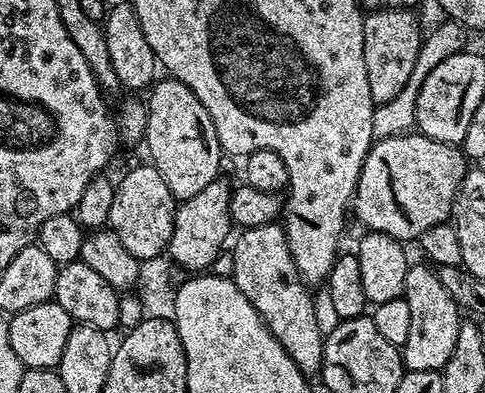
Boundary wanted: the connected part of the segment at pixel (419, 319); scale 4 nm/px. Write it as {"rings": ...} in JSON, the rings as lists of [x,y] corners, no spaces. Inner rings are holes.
{"rings":[[[426,262],[408,266],[402,298],[409,305],[409,341],[401,349],[403,366],[408,371],[442,371],[453,357],[453,345],[457,345],[457,333],[461,322],[461,308],[438,280],[436,268]]]}

